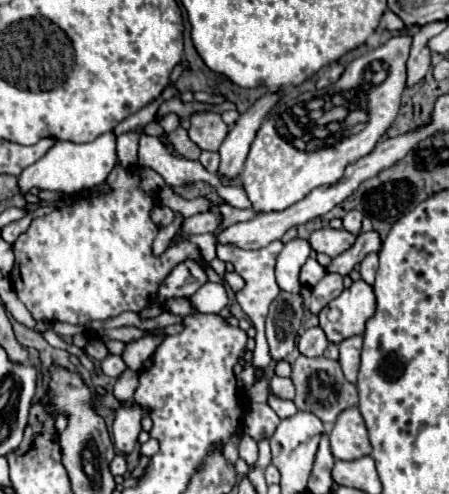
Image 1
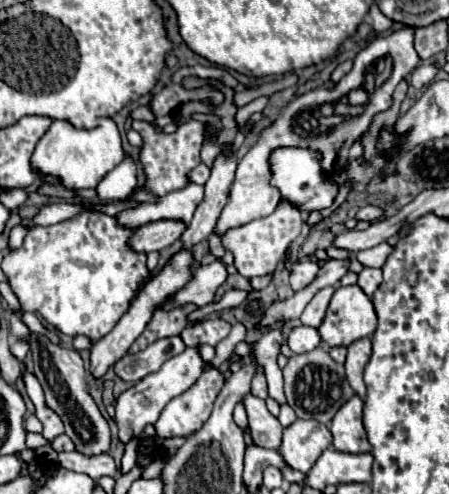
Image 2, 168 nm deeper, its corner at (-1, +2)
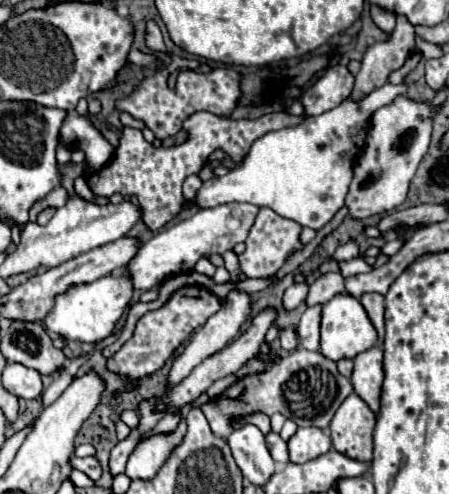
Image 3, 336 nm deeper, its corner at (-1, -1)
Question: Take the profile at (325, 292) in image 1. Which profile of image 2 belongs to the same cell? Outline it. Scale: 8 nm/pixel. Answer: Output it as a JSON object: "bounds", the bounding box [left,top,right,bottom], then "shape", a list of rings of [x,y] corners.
{"bounds":[301,286,335,328],"shape":[[[329,286],[329,288],[323,288],[321,292],[317,292],[317,294],[313,296],[313,300],[307,304],[307,308],[305,308],[303,314],[301,314],[301,322],[303,322],[305,326],[315,326],[315,328],[319,328],[319,324],[321,324],[321,320],[323,320],[323,316],[325,316],[325,310],[327,310],[327,306],[329,306],[329,300],[331,300],[333,292],[335,292],[335,288]]]}

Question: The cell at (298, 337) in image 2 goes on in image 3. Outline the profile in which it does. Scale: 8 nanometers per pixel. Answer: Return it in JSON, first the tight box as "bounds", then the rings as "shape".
{"bounds":[279,331,299,351],"shape":[[[281,331],[279,339],[281,339],[281,347],[283,347],[285,351],[293,351],[293,349],[297,349],[297,345],[299,345],[297,333],[293,333],[293,331]]]}

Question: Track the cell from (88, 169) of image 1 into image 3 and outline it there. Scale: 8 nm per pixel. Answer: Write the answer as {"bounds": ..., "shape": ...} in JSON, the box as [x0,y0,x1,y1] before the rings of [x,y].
{"bounds":[61,99,113,171],"shape":[[[89,99],[89,113],[83,115],[69,115],[61,127],[61,141],[71,143],[75,135],[75,141],[81,143],[81,149],[85,151],[85,169],[97,171],[105,163],[109,163],[113,155],[113,147],[107,143],[107,139],[101,135],[99,129],[95,129],[92,118],[101,110],[101,103],[97,99]]]}

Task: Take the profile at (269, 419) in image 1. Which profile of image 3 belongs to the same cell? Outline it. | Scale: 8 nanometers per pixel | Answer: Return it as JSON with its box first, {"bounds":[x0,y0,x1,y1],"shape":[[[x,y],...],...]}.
{"bounds":[267,433,289,463],"shape":[[[269,433],[267,437],[267,449],[271,453],[271,457],[277,461],[277,463],[287,463],[289,461],[289,453],[287,453],[287,443],[275,435],[275,433]]]}

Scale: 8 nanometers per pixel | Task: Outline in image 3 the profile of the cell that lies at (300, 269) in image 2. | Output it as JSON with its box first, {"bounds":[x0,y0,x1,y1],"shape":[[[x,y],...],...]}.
{"bounds":[283,283,309,311],"shape":[[[293,283],[293,285],[285,291],[285,295],[283,295],[283,307],[285,307],[287,311],[297,309],[297,307],[305,301],[307,293],[309,293],[309,285],[307,285],[307,283]]]}

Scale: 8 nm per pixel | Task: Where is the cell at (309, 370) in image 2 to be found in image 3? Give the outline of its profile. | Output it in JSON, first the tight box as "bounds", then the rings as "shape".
{"bounds":[199,349,353,439],"shape":[[[297,349],[279,359],[273,367],[237,379],[231,387],[227,387],[217,399],[211,399],[199,409],[205,413],[213,435],[225,439],[235,431],[235,423],[253,413],[281,413],[287,419],[295,421],[299,427],[329,427],[335,411],[345,401],[345,397],[353,393],[353,385],[345,379],[333,361],[323,357],[319,351]]]}

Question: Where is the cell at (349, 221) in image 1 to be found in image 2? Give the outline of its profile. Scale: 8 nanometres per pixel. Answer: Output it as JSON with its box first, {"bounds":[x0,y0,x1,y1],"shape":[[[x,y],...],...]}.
{"bounds":[355,206,383,222],"shape":[[[365,206],[365,208],[361,208],[361,210],[357,212],[355,220],[357,220],[357,222],[363,222],[363,220],[375,222],[375,220],[379,220],[381,216],[383,216],[383,212],[381,212],[379,208],[375,208],[375,206]]]}

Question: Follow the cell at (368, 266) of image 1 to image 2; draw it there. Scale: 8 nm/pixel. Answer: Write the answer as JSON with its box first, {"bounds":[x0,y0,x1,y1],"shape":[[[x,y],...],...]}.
{"bounds":[357,268,381,296],"shape":[[[363,268],[363,272],[359,274],[359,282],[357,284],[363,288],[363,292],[367,296],[373,296],[377,286],[381,284],[381,270],[379,268]]]}

